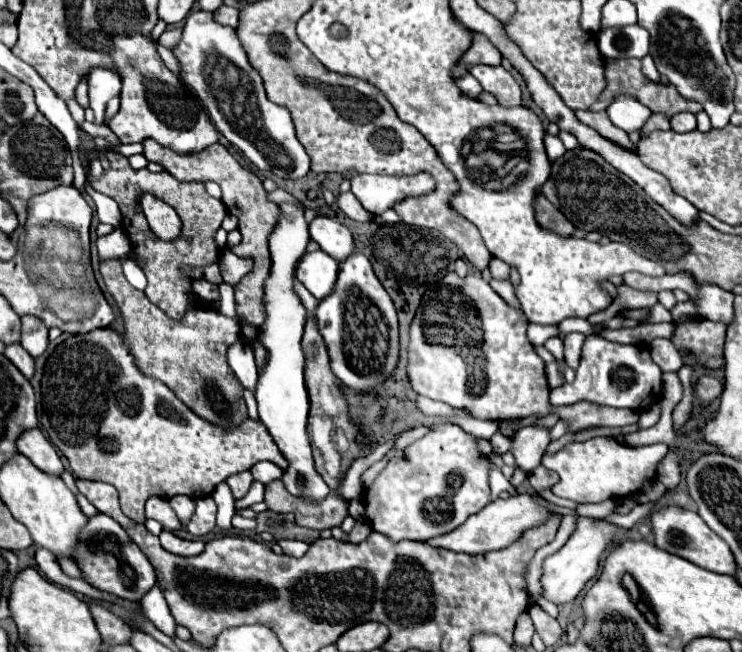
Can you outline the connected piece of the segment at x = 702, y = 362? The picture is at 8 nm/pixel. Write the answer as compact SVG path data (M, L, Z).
M688 319L674 323L674 333L670 341L678 351L694 355L696 363L706 369L724 369L724 337L726 325L714 323L710 319Z

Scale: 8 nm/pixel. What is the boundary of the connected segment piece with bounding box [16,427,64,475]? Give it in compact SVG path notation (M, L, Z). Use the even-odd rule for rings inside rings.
M38 427L34 429L24 429L22 435L18 435L16 439L16 447L22 455L26 455L38 469L52 473L52 475L60 475L64 465L54 449L54 445L42 435L42 431Z

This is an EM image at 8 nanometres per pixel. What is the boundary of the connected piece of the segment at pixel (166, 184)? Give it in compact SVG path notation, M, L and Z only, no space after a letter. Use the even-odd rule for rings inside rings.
M108 149L106 157L110 161L110 169L106 169L100 177L92 177L88 173L86 179L92 189L112 197L120 205L124 231L128 233L134 251L138 251L138 255L142 255L142 259L146 259L144 273L148 277L148 287L146 287L148 299L154 305L158 305L166 315L180 319L186 313L186 309L200 305L200 301L194 295L194 289L190 287L190 279L186 275L182 275L178 271L178 267L180 265L204 267L204 265L210 265L218 257L214 233L220 229L222 219L226 217L226 207L220 199L210 197L202 183L196 183L196 181L182 183L166 171L160 171L160 173L152 173L150 169L136 171L130 167L128 157L112 151L112 149ZM144 193L152 193L154 197L162 199L164 203L168 203L170 207L176 209L176 213L182 221L182 227L184 227L180 237L176 237L172 241L162 241L160 237L156 237L152 233L152 229L148 227L146 219L142 215L142 207L140 207L140 197Z

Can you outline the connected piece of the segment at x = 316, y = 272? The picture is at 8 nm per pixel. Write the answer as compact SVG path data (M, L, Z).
M320 249L306 253L296 267L298 281L316 299L324 299L332 291L336 275L338 275L338 261Z

